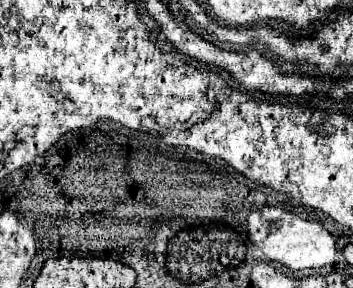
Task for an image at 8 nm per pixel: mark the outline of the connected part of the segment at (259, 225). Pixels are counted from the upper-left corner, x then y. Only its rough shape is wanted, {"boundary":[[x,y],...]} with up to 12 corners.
{"boundary":[[286,209],[248,213],[248,237],[288,269],[334,263],[336,241]]}

